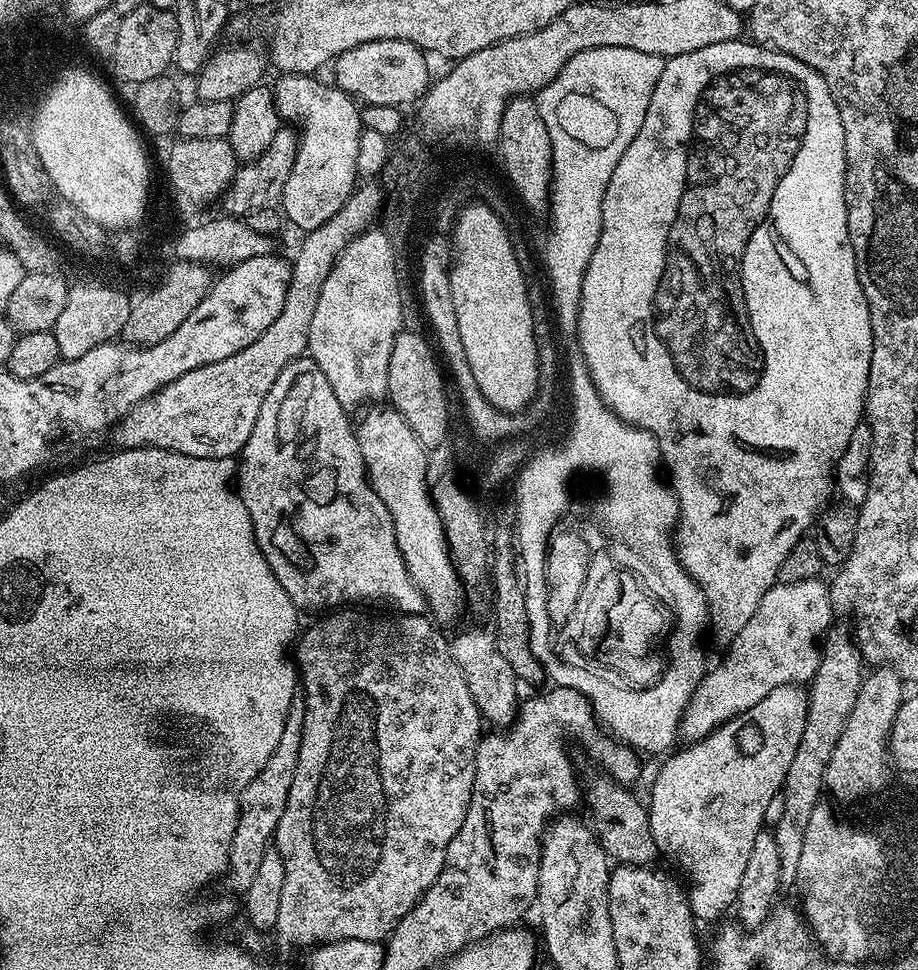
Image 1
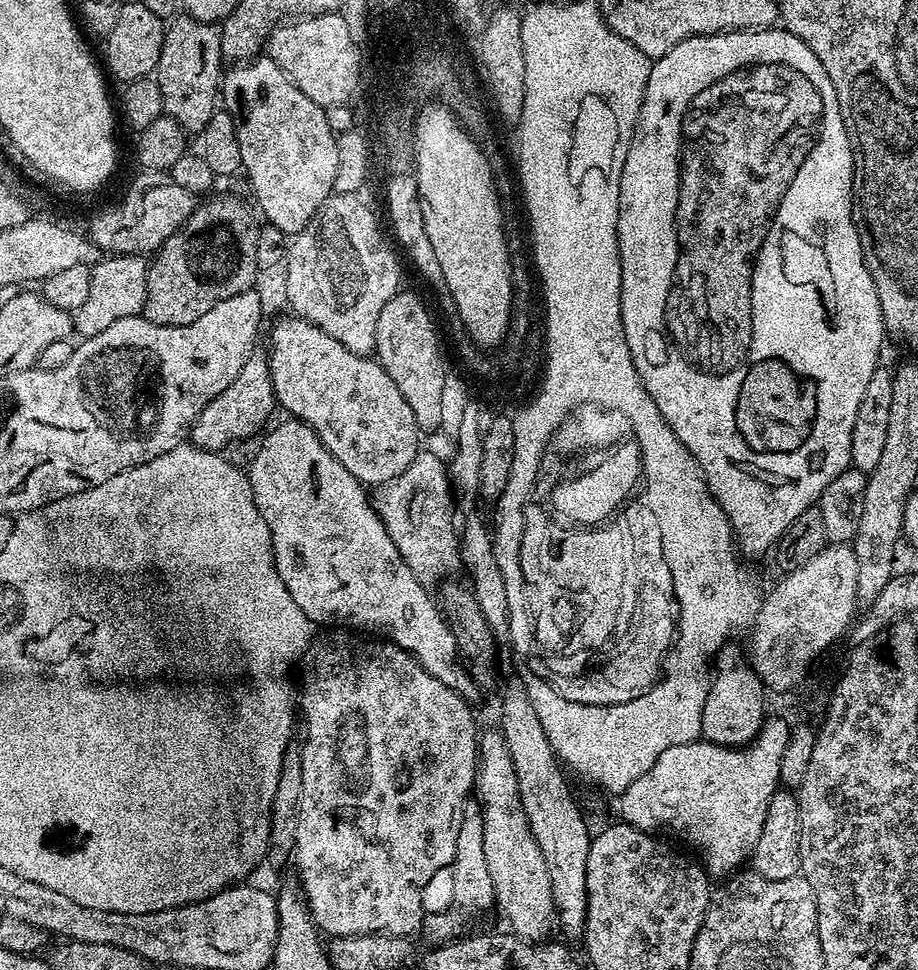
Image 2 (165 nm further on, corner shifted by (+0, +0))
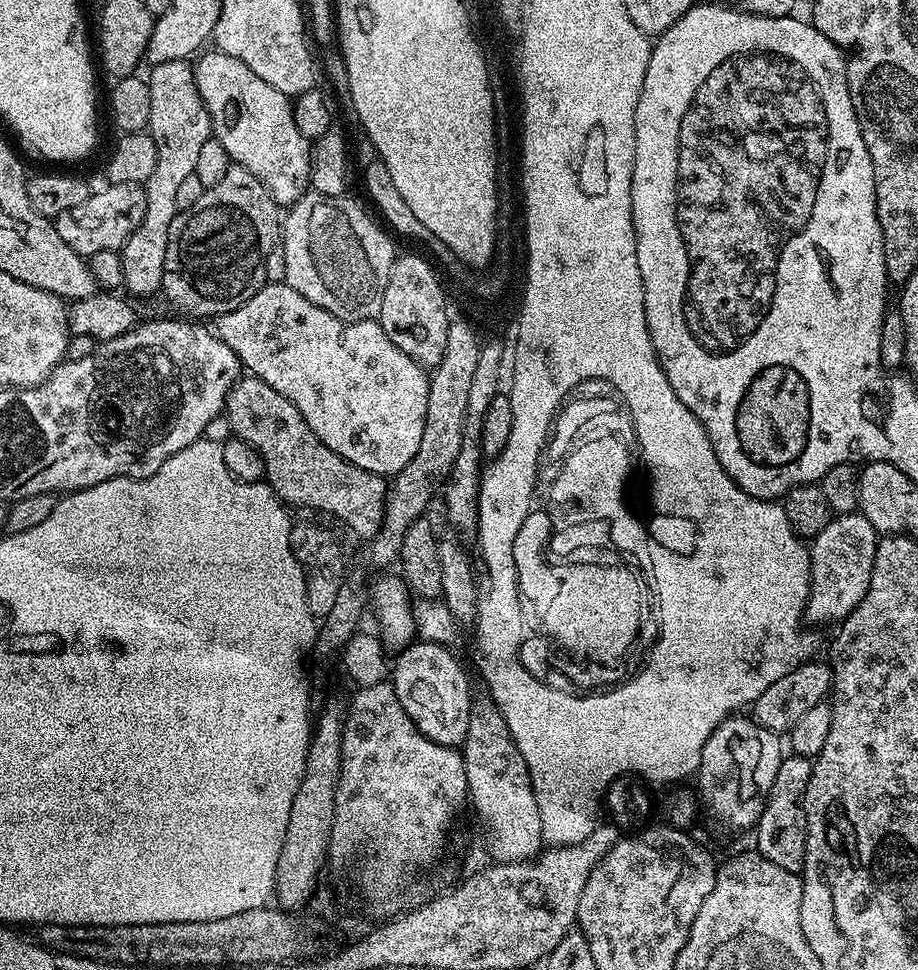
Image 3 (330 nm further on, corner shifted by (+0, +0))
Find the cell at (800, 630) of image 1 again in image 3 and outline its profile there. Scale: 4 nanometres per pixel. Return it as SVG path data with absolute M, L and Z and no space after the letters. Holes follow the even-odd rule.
M859 511L837 515L810 544L810 590L808 605L804 607L807 623L832 624L844 620L862 602L870 586L870 570L874 566L874 554L878 533Z

